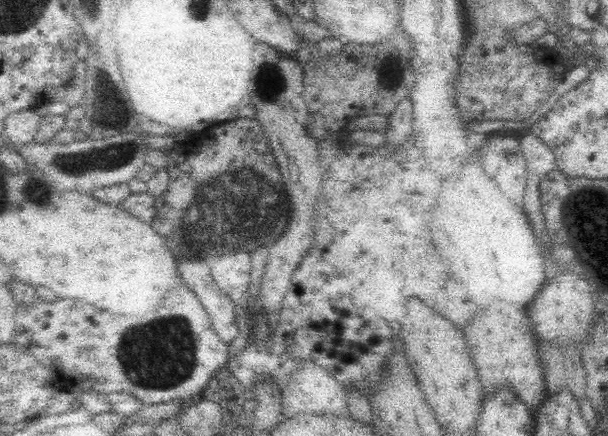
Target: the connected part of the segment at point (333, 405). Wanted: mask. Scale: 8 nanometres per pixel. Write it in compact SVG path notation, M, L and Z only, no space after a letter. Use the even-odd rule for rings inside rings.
M312 361L305 363L297 370L294 370L289 383L282 385L281 408L283 417L290 419L302 413L314 413L316 415L350 415L346 407L346 391L338 384L338 381L330 376L324 368Z

